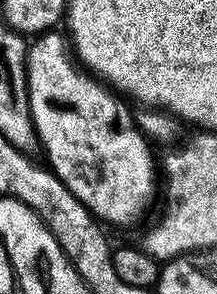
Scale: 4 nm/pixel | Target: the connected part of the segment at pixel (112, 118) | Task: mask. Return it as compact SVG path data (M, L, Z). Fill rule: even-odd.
M44 33L35 40L36 44L28 47L28 104L32 109L32 120L36 125L39 142L42 144L42 151L48 154L52 161L51 168L54 174L65 185L66 189L70 189L70 193L74 193L74 197L78 197L78 201L82 201L82 205L91 215L95 215L101 224L109 225L113 223L116 227L124 227L127 223L132 223L135 219L140 219L152 207L152 202L156 199L156 167L158 171L158 163L152 160L152 151L149 140L145 138L143 132L140 131L134 122L133 116L128 116L128 111L122 104L118 103L107 90L102 91L96 84L88 83L74 68L68 63L67 57L64 55L63 49L54 33Z

